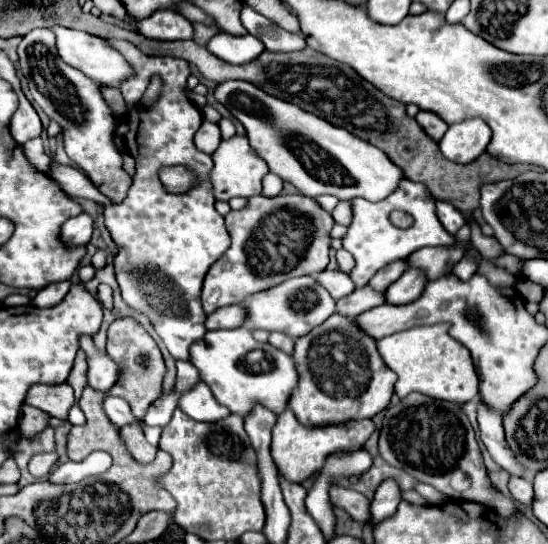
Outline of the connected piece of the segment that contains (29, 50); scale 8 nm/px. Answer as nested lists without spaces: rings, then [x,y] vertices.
[[[36,28],[22,36],[18,56],[20,70],[28,80],[28,88],[34,102],[62,126],[64,150],[68,158],[92,180],[92,184],[108,200],[120,204],[126,198],[126,190],[130,188],[132,180],[122,170],[122,156],[112,142],[118,122],[112,116],[108,104],[102,100],[98,86],[58,56],[54,46],[54,34],[48,28]]]

